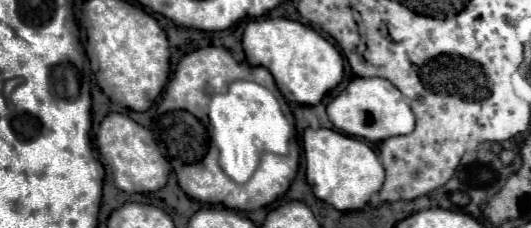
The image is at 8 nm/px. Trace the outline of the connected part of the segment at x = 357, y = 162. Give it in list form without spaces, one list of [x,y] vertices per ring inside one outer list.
[[[326,128],[304,130],[304,156],[306,180],[322,202],[332,204],[336,210],[360,210],[382,188],[384,168],[369,143]]]

